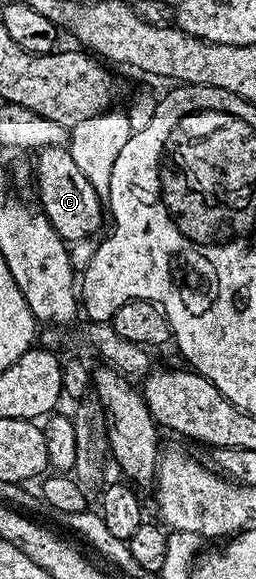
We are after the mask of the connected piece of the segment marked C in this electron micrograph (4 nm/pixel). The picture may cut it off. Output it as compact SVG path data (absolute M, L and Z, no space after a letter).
M68 147L64 148L43 148L36 153L37 168L35 164L35 184L37 180L37 196L41 199L39 205L40 211L51 222L51 226L61 235L61 239L66 242L75 240L87 240L96 237L97 231L101 228L101 204L103 208L103 198L91 186L91 182L87 182L87 178L83 175L83 170L79 170L79 166L75 166L75 162L71 158Z

